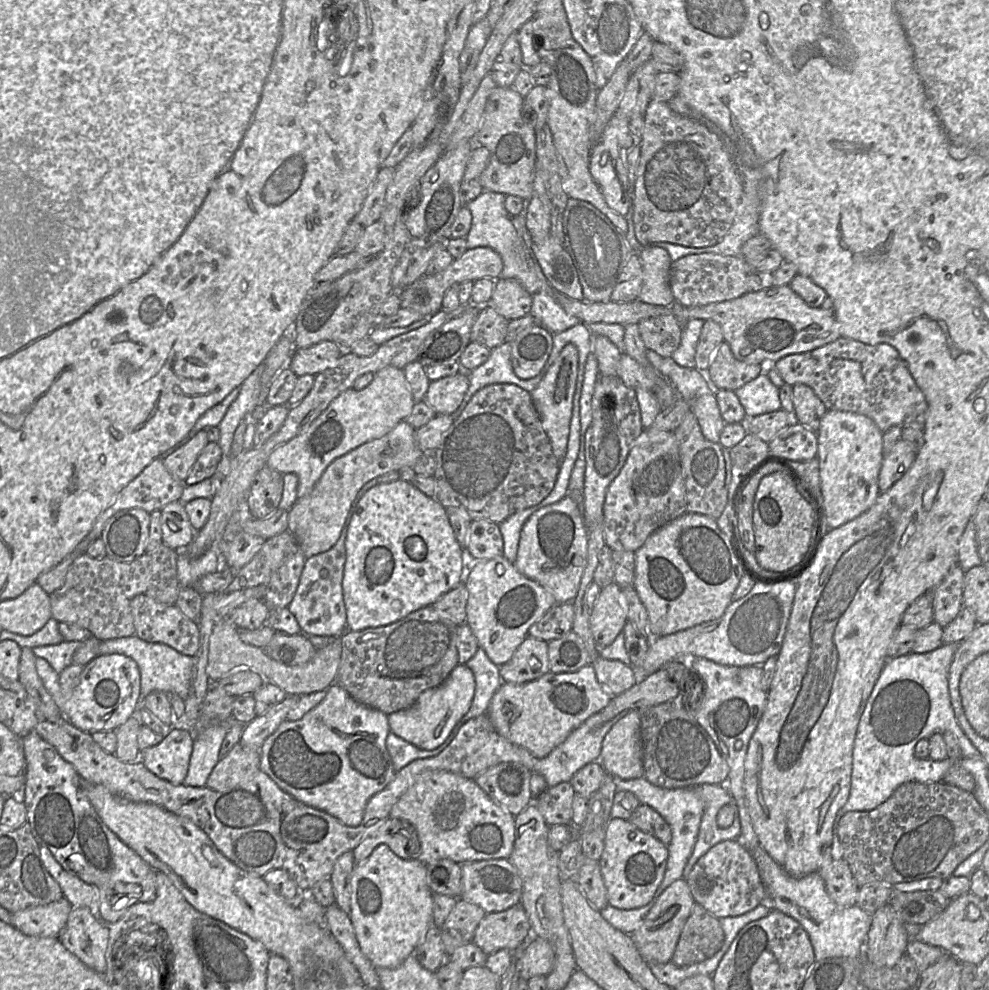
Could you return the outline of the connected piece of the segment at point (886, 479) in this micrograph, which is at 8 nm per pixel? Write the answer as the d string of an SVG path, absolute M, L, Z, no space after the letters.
M900 438L891 451L884 455L878 477L881 493L891 488L910 469L916 453L911 444Z

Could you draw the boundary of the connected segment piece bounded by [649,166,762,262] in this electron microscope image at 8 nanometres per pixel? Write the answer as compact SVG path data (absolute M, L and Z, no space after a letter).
M744 166L742 175L743 193L733 224L723 239L712 246L686 247L669 242L656 242L649 246L664 248L672 262L690 254L716 253L738 256L742 245L759 233L761 173L757 168Z

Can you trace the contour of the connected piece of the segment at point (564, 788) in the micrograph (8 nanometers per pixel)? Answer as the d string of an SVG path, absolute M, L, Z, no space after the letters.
M569 782L547 789L533 802L549 826L572 825L572 802L576 794Z

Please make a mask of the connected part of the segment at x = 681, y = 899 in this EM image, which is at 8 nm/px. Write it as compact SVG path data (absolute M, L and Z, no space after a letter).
M686 878L677 879L661 893L641 924L631 934L638 952L648 964L666 964L671 961L694 903Z

